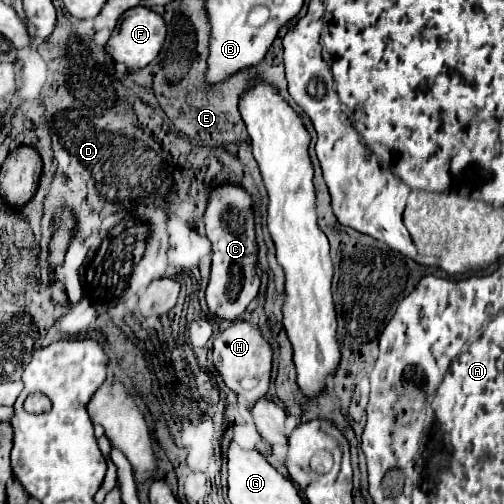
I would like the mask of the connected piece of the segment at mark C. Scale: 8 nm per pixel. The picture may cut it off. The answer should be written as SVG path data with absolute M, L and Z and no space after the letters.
M236 186L216 188L210 196L204 222L206 236L210 238L214 250L210 282L206 288L206 304L218 318L234 322L244 314L246 306L256 298L260 288L260 276L256 274L256 238L250 194Z

